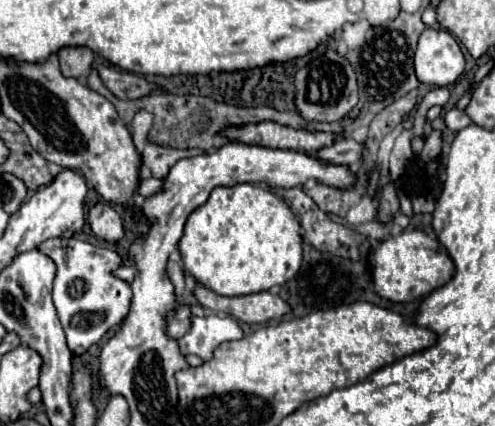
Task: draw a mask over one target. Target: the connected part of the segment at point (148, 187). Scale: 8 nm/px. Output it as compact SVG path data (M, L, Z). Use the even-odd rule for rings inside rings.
M150 177L150 179L142 181L140 187L138 187L140 197L152 197L160 191L164 191L164 179L156 179L156 177Z

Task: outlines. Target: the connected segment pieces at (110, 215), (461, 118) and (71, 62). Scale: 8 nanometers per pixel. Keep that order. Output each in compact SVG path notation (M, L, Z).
M98 203L90 209L88 213L88 223L92 227L92 231L108 241L108 243L118 243L124 237L124 227L122 227L122 219L120 215L112 209L112 205L108 203Z
M457 108L446 111L444 119L446 119L446 127L448 127L450 131L460 131L460 129L464 129L466 125L472 123L472 119L466 115L465 111Z
M66 47L58 51L60 69L64 77L84 79L90 75L94 65L94 53L88 47Z

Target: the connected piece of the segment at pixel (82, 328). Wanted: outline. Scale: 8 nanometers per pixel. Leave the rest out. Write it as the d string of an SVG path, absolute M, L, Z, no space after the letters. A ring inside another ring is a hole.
M64 237L48 239L44 241L44 245L38 245L38 249L52 257L58 267L52 291L54 305L68 339L68 349L74 355L82 355L92 345L96 345L112 327L120 325L128 315L132 287L128 281L122 281L112 275L112 271L122 267L122 257L114 249L94 247L86 241Z

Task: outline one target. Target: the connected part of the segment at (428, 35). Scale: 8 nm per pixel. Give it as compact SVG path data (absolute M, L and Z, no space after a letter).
M428 27L418 41L414 69L420 83L446 87L462 75L464 55L448 31Z

